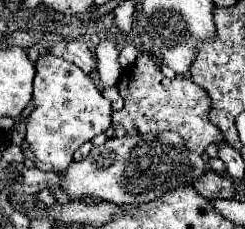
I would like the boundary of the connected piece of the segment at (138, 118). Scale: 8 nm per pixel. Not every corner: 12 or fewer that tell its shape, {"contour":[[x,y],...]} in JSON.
{"contour":[[153,55],[123,69],[111,123],[125,135],[177,131],[205,153],[223,143],[209,95],[167,79]]}

